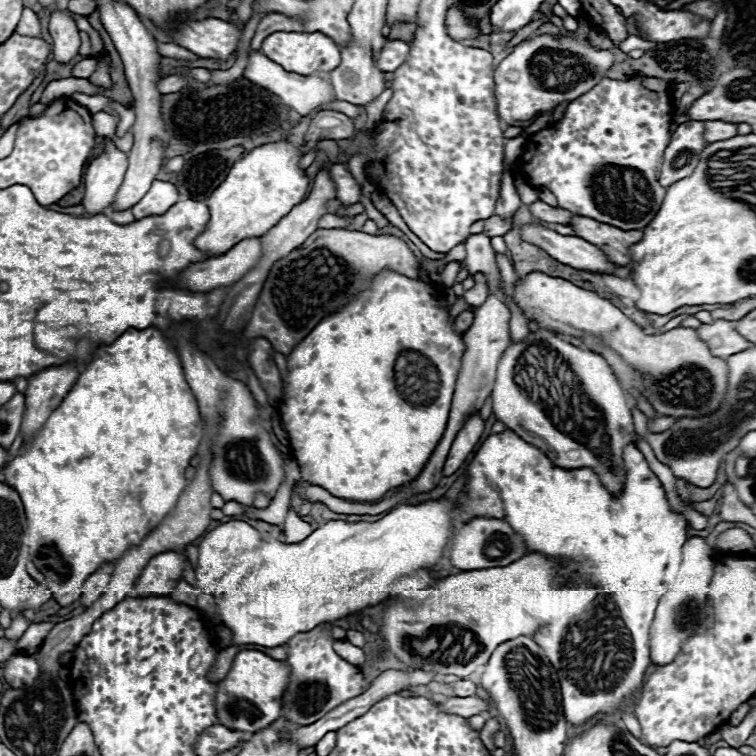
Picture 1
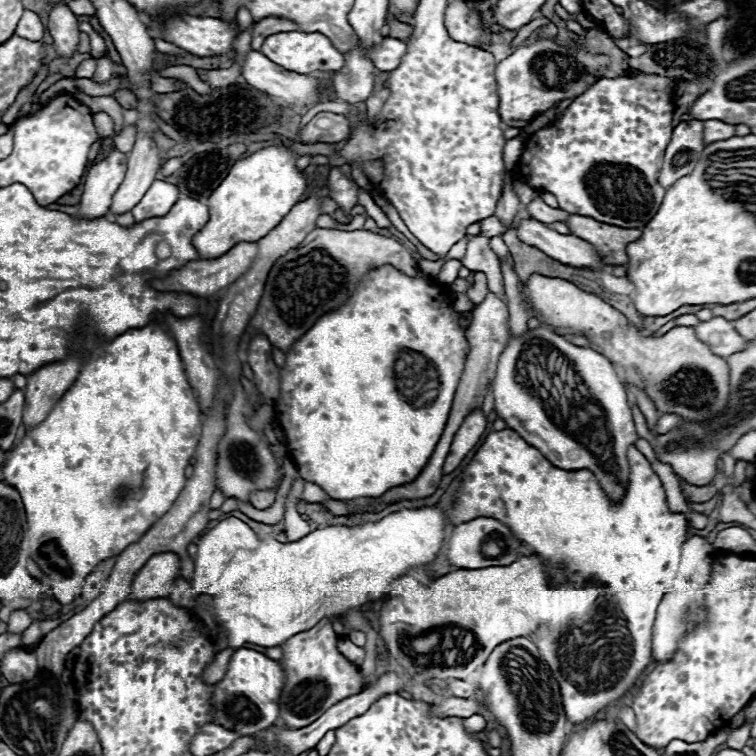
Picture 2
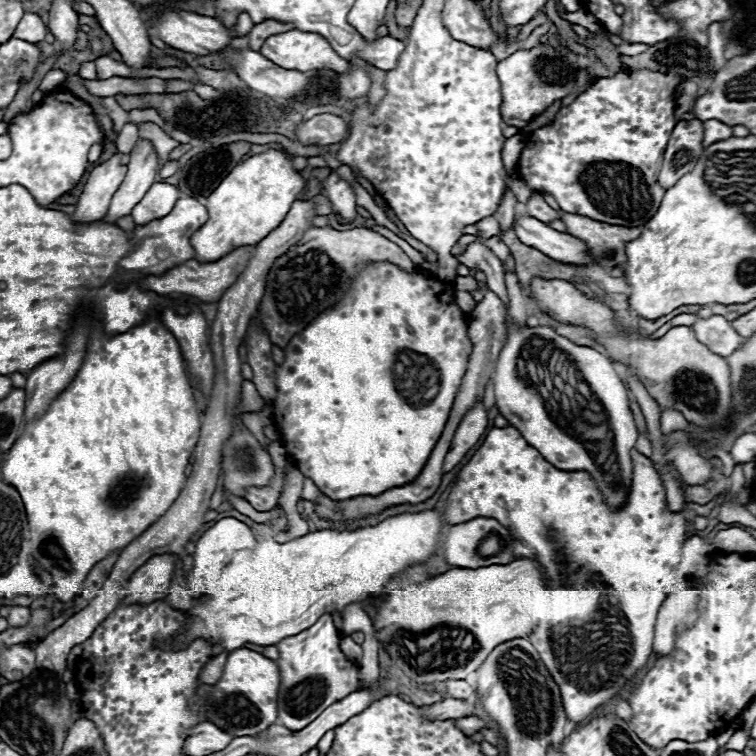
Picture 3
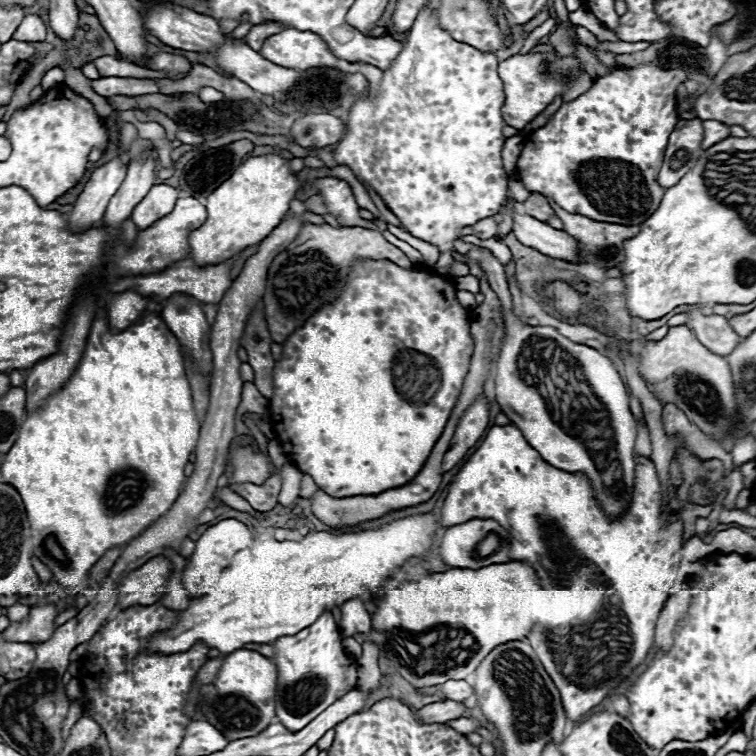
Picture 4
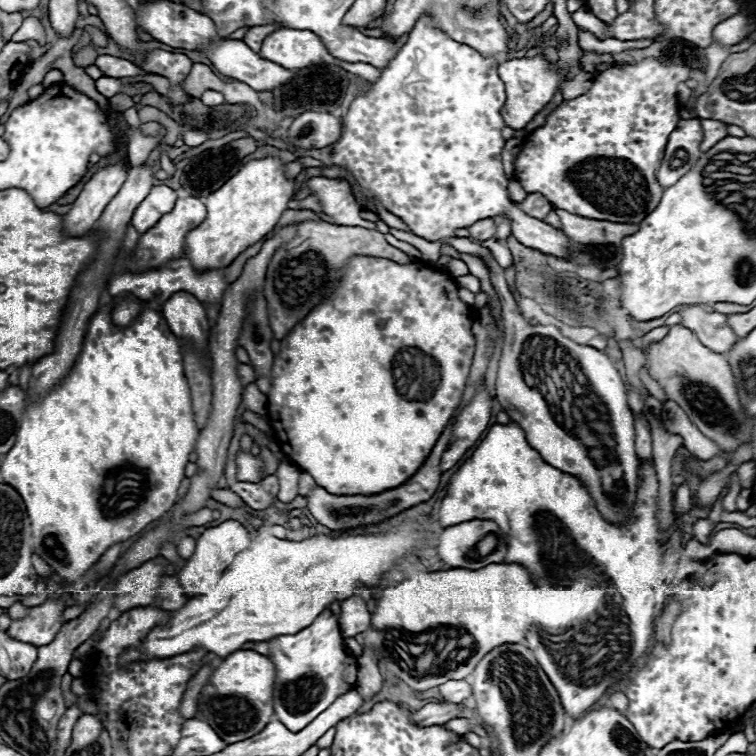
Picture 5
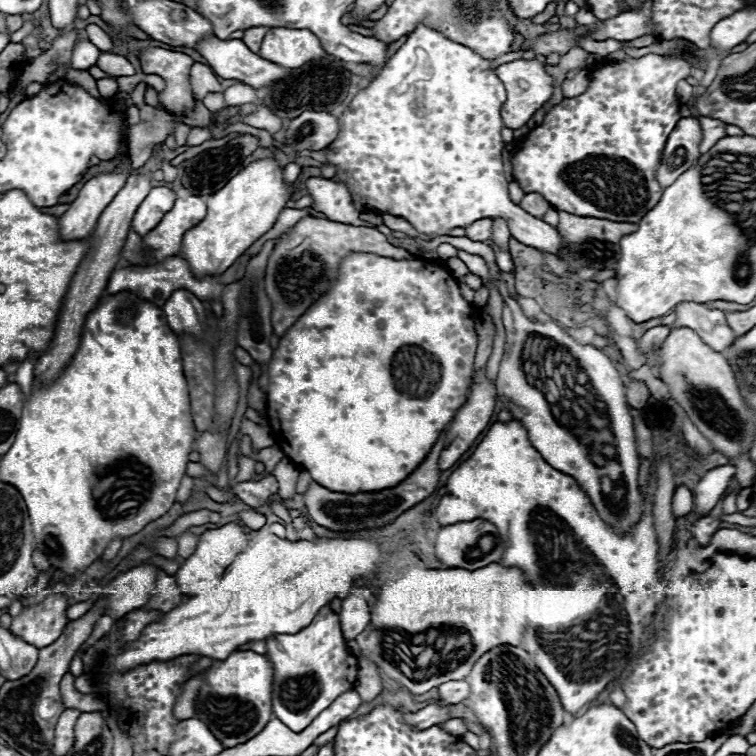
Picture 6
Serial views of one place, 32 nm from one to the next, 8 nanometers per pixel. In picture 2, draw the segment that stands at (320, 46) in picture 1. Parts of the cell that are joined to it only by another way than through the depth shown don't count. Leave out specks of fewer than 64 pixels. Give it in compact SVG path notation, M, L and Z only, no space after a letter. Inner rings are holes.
M278 32L264 40L260 52L278 66L308 74L314 70L332 72L344 66L344 56L318 32Z

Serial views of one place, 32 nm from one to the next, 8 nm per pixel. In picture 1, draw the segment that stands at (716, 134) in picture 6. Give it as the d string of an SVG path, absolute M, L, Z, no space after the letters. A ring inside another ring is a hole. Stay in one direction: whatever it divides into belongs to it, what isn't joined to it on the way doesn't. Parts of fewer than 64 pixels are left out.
M710 120L704 122L706 130L704 130L704 138L708 144L712 142L720 142L720 140L728 140L732 136L736 136L736 124L728 124L728 122L720 122L720 120Z

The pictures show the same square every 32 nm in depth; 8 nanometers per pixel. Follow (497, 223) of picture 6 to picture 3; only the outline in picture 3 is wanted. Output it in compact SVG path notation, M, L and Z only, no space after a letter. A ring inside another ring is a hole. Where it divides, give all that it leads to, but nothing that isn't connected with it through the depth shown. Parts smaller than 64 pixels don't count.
M506 190L502 204L500 204L500 208L496 210L496 214L494 214L494 218L498 220L498 224L500 224L500 228L502 228L500 234L504 234L504 232L508 232L508 230L512 228L514 216L516 216L516 204L518 204L518 200L514 198L514 194L512 194L510 190Z

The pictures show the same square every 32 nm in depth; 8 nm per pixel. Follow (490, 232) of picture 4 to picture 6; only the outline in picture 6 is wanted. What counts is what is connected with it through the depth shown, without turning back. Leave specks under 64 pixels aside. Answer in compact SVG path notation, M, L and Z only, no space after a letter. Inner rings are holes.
M490 218L476 220L474 224L468 224L464 230L470 240L488 240L490 232L492 232L492 220Z

